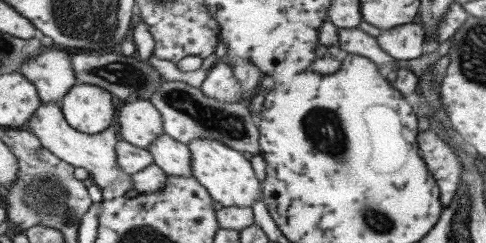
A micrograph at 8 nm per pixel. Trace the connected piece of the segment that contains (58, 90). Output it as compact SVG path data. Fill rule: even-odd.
M54 49L28 59L19 72L36 85L44 103L60 105L74 86L80 84L73 69L73 57Z

